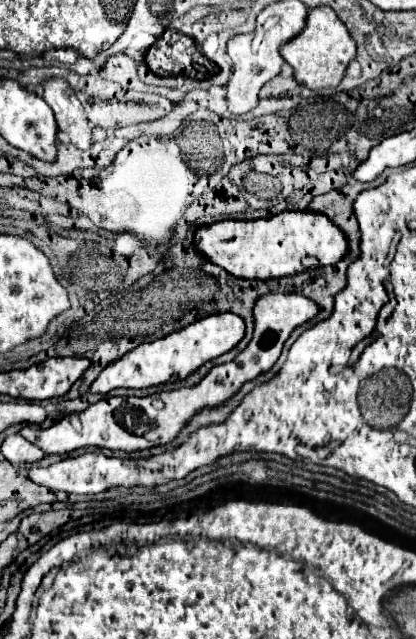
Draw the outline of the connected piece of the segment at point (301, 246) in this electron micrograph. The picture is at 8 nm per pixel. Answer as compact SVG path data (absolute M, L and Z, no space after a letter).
M296 210L260 220L222 220L202 226L196 234L196 248L232 276L268 280L300 274L304 270L302 260L306 256L318 258L324 266L340 262L348 254L348 238L328 216L310 210Z

